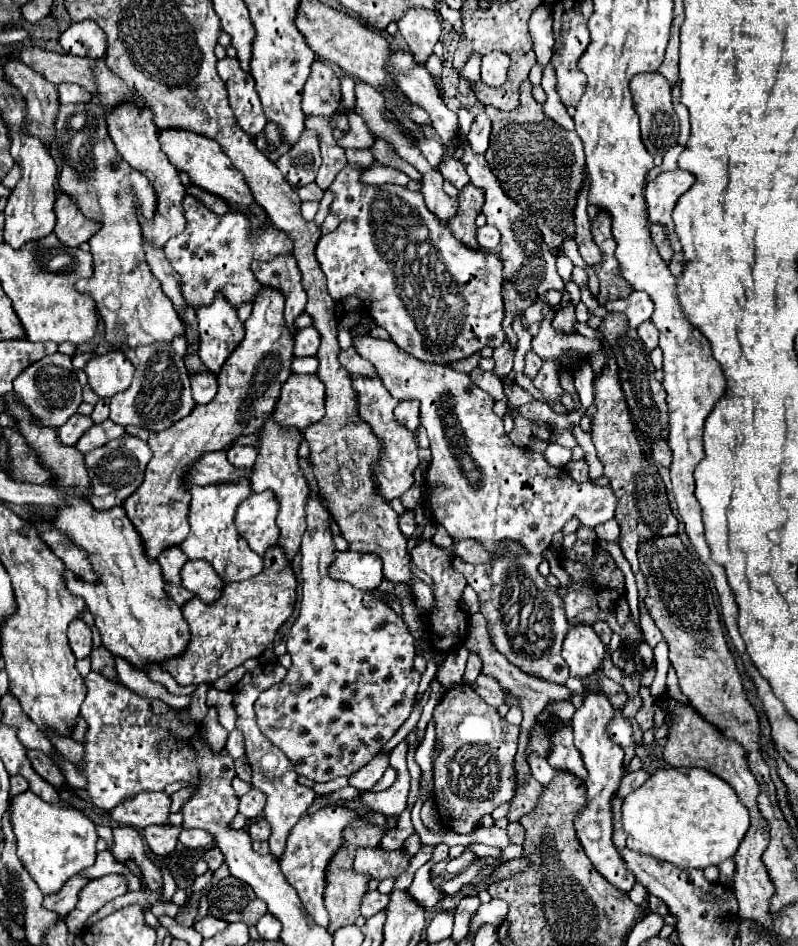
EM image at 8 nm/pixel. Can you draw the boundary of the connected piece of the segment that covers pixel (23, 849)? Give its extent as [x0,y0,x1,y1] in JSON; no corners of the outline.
[11,791,95,895]

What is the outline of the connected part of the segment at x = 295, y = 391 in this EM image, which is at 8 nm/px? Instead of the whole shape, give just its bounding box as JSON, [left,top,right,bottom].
[273,373,325,429]

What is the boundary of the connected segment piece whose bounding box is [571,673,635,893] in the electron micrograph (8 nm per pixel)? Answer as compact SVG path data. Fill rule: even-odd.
M599 673L591 679L587 679L587 683L591 685L591 691L585 695L585 703L581 709L575 711L573 715L573 735L575 735L575 747L581 751L583 755L583 763L587 769L587 779L585 779L585 807L583 811L575 817L575 831L577 831L577 839L581 841L587 857L593 861L593 867L619 891L629 893L635 885L635 875L627 869L623 857L619 855L619 851L615 849L611 835L613 835L613 821L611 821L611 797L615 795L615 791L619 789L619 783L625 775L623 769L623 749L619 745L615 745L609 737L607 737L607 723L613 717L613 705L603 697L603 693L599 693L595 689L595 683L599 679Z

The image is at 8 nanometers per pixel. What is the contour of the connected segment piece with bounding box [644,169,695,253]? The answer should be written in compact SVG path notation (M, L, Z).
M675 169L659 173L653 181L645 186L645 199L647 199L647 212L651 223L661 223L667 229L667 239L673 249L673 253L681 251L679 239L673 231L673 207L677 199L695 183L695 177L689 171Z

